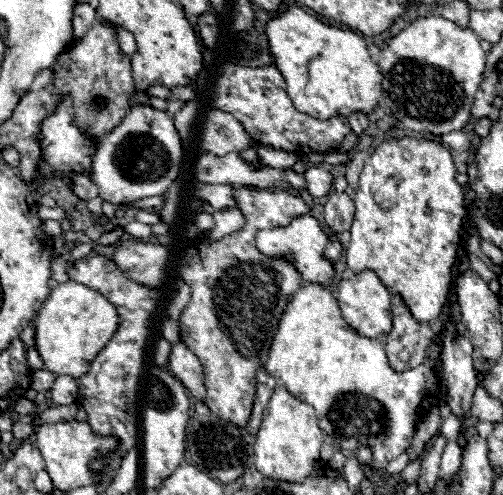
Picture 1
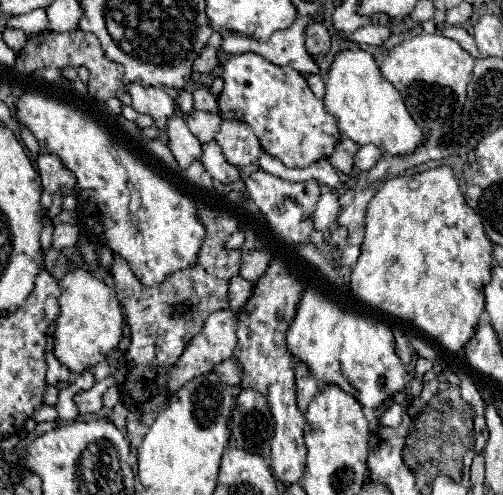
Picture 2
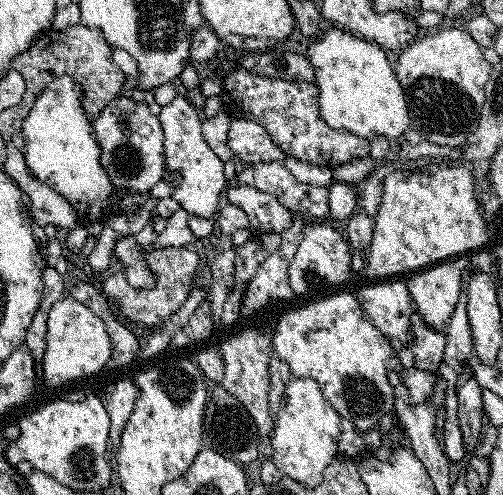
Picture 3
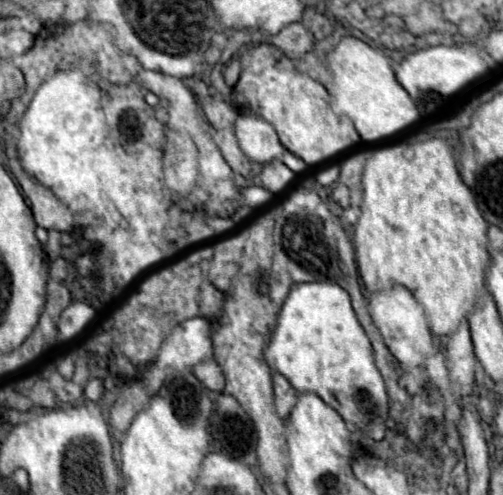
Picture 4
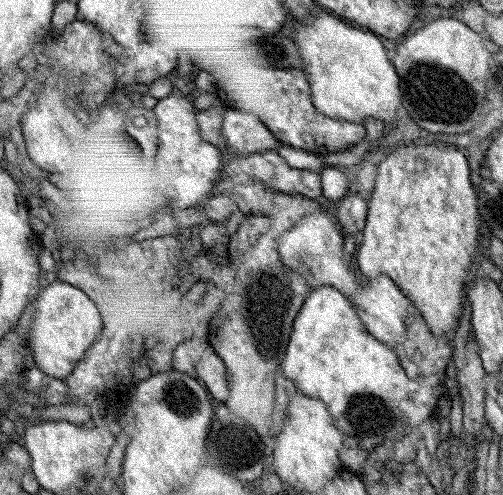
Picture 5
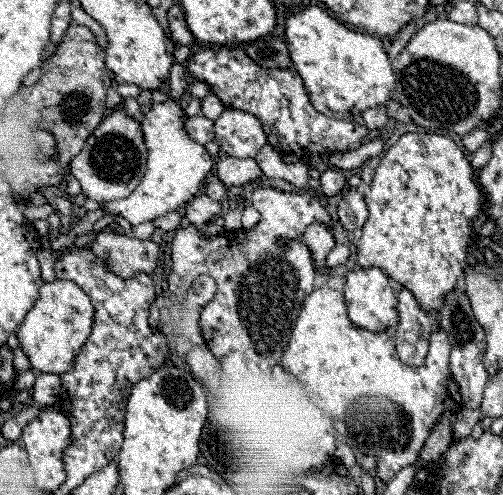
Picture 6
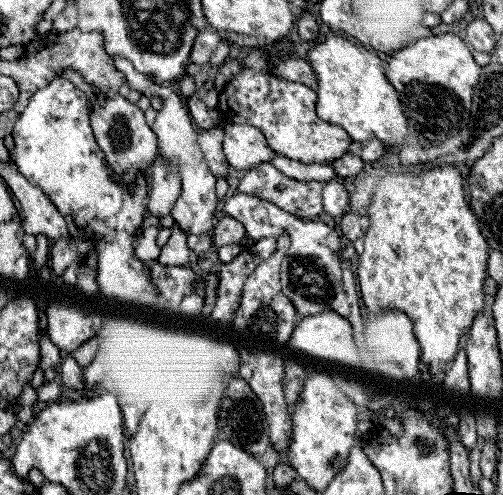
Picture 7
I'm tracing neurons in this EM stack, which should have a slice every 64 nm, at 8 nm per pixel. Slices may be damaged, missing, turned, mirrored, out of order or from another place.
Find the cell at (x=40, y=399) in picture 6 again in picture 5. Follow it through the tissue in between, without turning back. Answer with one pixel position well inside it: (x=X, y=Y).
(x=56, y=392)

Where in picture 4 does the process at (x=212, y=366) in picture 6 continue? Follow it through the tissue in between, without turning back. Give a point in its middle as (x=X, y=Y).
(x=209, y=372)

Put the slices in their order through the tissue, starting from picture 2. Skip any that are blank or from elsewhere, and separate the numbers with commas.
2, 4, 7, 3, 5, 1, 6

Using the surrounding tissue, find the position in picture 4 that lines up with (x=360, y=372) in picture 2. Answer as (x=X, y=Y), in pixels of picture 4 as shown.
(x=340, y=386)

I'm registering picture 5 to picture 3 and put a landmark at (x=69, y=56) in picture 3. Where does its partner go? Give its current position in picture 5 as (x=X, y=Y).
(x=67, y=50)

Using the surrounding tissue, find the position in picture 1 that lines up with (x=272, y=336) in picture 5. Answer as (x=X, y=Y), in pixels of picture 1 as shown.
(x=253, y=334)

